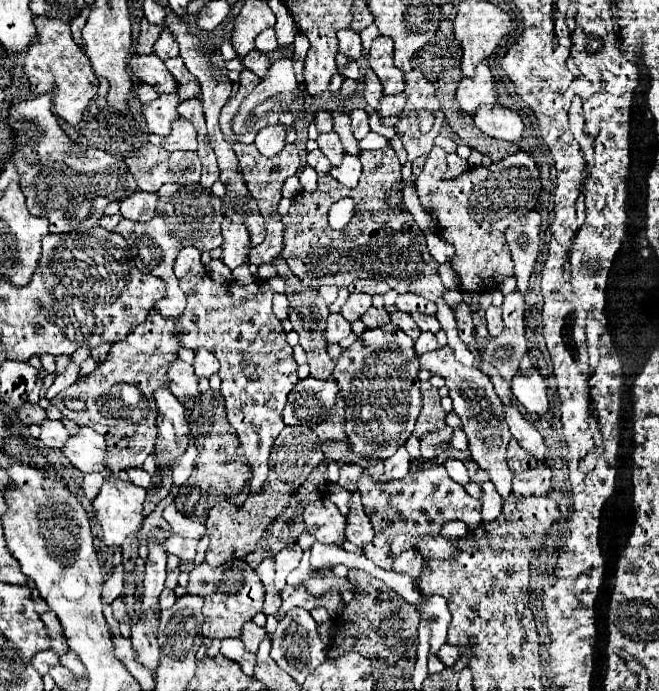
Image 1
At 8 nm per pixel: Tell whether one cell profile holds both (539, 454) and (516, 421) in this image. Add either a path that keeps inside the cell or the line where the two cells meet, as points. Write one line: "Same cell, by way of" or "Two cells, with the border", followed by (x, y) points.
Same cell, by way of (531, 438)

